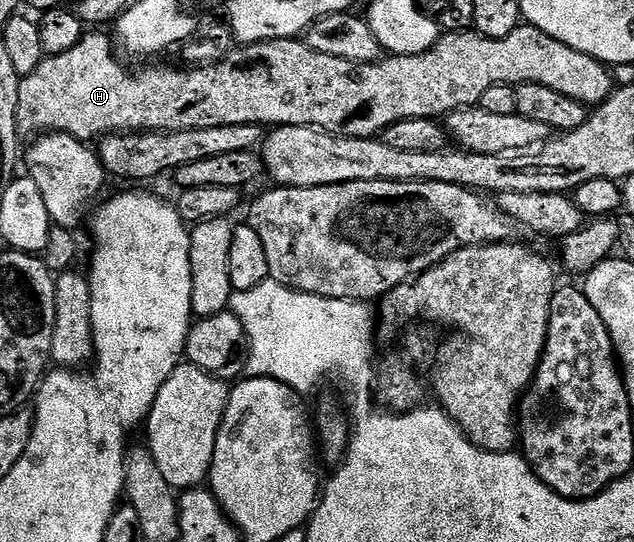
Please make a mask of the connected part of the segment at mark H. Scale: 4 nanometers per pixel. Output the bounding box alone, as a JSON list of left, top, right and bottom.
[16,26,614,142]

